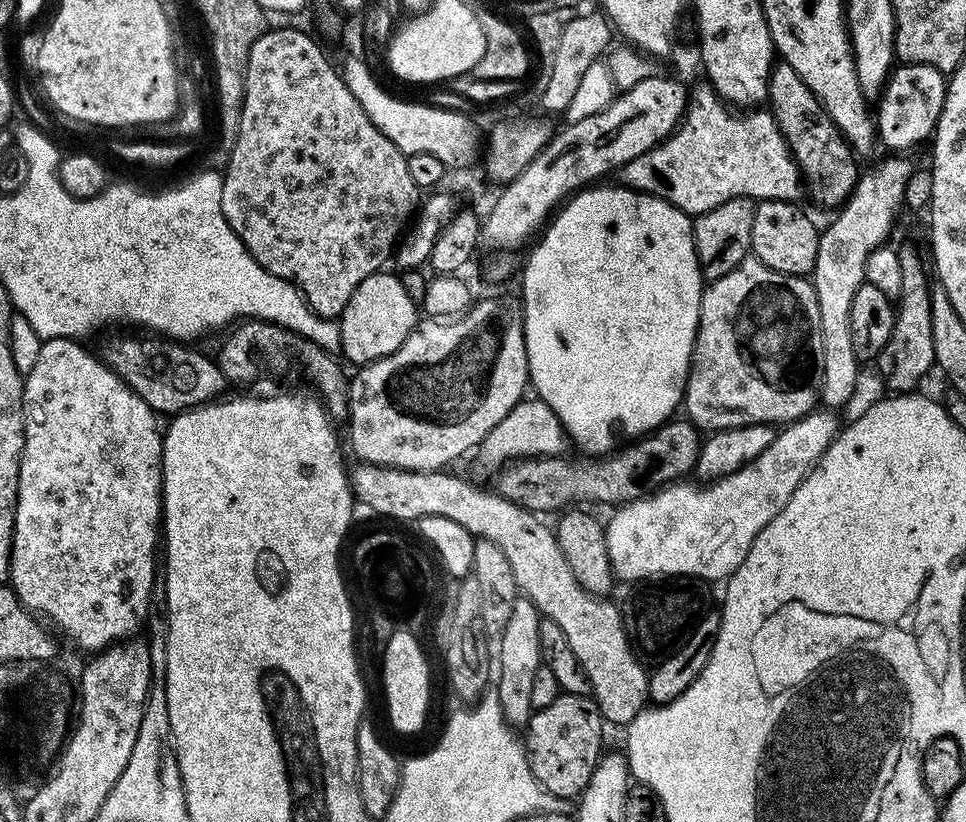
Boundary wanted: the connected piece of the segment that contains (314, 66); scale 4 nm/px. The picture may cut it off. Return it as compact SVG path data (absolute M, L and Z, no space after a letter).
M276 28L267 30L250 46L248 61L242 72L244 78L244 101L241 105L241 122L238 138L231 156L227 157L228 169L223 169L224 185L222 186L222 214L226 222L238 234L246 250L270 274L290 282L304 293L309 308L325 320L336 320L344 312L350 294L358 282L366 282L370 274L381 271L384 264L393 259L398 241L405 235L410 221L417 215L422 204L422 189L410 175L408 156L386 136L374 122L366 116L365 110L358 104L354 94L343 84L343 78L337 65L328 61L328 56L316 45L312 36L307 36L300 28Z

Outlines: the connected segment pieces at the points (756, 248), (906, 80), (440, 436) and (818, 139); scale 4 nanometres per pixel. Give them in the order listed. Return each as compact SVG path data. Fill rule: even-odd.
M761 200L754 210L754 226L750 229L751 255L778 274L807 277L818 258L821 229L791 200Z
M901 63L896 67L900 68L894 69L892 77L885 82L880 105L874 108L874 123L879 143L885 144L889 153L908 154L923 140L924 143L931 141L942 114L948 85L945 73L929 64Z
M477 299L472 307L459 318L452 318L445 322L440 318L424 318L417 323L416 328L406 342L394 354L383 356L381 360L373 360L372 363L363 365L360 372L360 392L353 391L350 396L350 421L348 432L352 435L352 448L356 451L356 460L365 464L377 464L383 468L405 468L411 472L434 472L449 467L451 460L464 456L468 451L479 449L480 444L514 410L514 406L525 399L530 388L528 374L528 351L526 350L526 338L524 337L524 309L519 303L512 300L480 300Z
M780 62L772 69L772 74L768 78L768 95L767 103L770 102L770 111L776 118L776 125L780 128L780 133L784 135L784 141L788 143L788 147L792 153L792 158L796 162L796 167L800 170L803 183L812 191L812 196L820 204L836 210L843 205L848 196L852 193L858 179L858 163L857 157L852 151L852 147L848 145L842 133L838 130L838 126L834 126L834 122L830 118L830 114L826 114L826 110L820 104L820 99L805 86L799 74L789 66L789 64Z

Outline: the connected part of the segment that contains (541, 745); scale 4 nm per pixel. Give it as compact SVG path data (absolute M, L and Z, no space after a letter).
M565 692L558 698L554 698L550 706L535 709L526 725L528 737L525 735L522 740L534 778L538 778L540 785L559 800L576 800L586 790L596 769L596 763L600 761L602 749L605 747L603 746L604 728L606 729L606 721L591 695L575 696Z

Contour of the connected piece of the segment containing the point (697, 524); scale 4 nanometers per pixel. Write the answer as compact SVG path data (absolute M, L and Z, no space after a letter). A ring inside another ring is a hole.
M813 410L802 419L793 420L777 431L774 442L770 442L770 446L766 446L766 450L762 450L754 462L718 481L703 486L696 482L677 482L659 492L653 492L651 496L643 496L641 500L619 505L613 511L616 513L612 521L606 524L613 573L619 579L621 576L631 582L647 582L662 576L723 581L731 576L734 570L738 570L738 566L742 566L746 554L750 554L754 538L758 538L758 534L762 534L762 530L766 530L774 518L778 518L782 506L790 502L790 494L798 490L800 483L808 477L824 451L836 439L842 427L841 421L836 421L836 416L837 413L832 410Z

